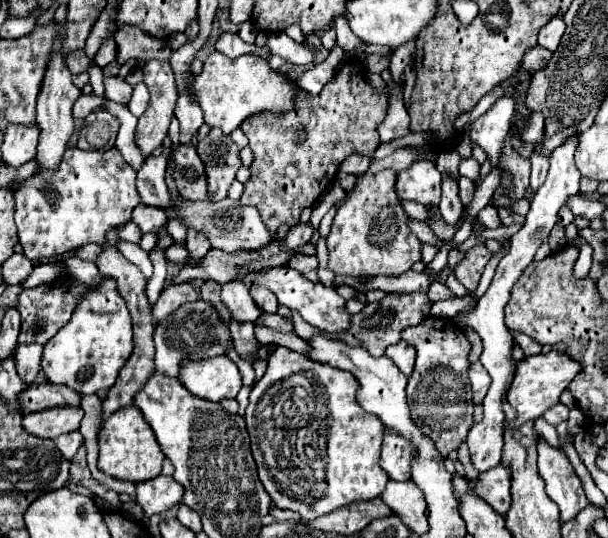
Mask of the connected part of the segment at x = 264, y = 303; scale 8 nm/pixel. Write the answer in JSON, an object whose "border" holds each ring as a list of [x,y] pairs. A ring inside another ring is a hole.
{"border":[[[252,287],[250,295],[254,299],[254,303],[264,311],[264,313],[276,313],[278,311],[278,299],[272,291],[268,289],[260,289],[260,287]]]}

